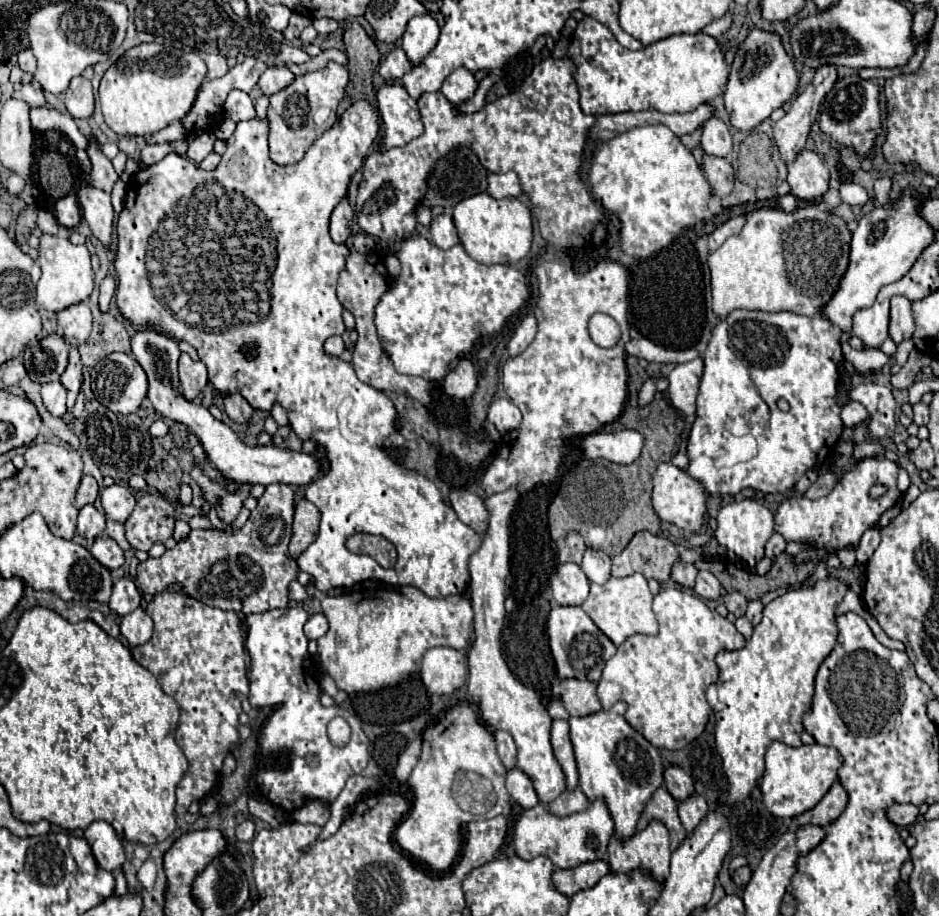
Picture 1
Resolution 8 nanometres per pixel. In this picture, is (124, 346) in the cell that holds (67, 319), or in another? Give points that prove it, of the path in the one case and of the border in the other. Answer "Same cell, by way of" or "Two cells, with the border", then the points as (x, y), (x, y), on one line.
Two cells, with the border (77, 347), (81, 346), (82, 344), (85, 344), (88, 341), (88, 338), (90, 337), (93, 328), (93, 314), (91, 313), (89, 303)

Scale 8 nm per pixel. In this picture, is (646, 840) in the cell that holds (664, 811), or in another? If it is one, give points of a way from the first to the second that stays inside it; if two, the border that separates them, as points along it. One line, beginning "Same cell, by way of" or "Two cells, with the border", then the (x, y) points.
Two cells, with the border (637, 831), (645, 830), (648, 827), (648, 824), (650, 824), (650, 822), (653, 822), (654, 820), (659, 820), (668, 829), (670, 848), (672, 852)

